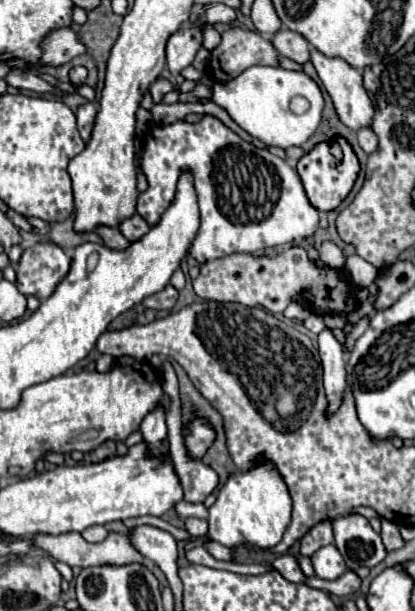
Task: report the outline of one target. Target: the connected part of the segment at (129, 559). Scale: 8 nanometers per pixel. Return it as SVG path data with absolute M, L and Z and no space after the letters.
M131 531L125 533L109 533L101 543L87 543L79 533L63 533L63 535L35 535L35 547L47 551L55 561L63 561L71 567L99 567L99 565L143 565L143 555L133 547Z

